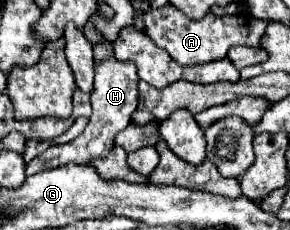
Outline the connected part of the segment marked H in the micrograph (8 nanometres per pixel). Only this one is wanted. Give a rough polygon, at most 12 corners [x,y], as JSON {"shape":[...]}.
{"shape":[[116,57],[96,69],[86,129],[26,173],[104,159],[138,107],[138,75]]}

